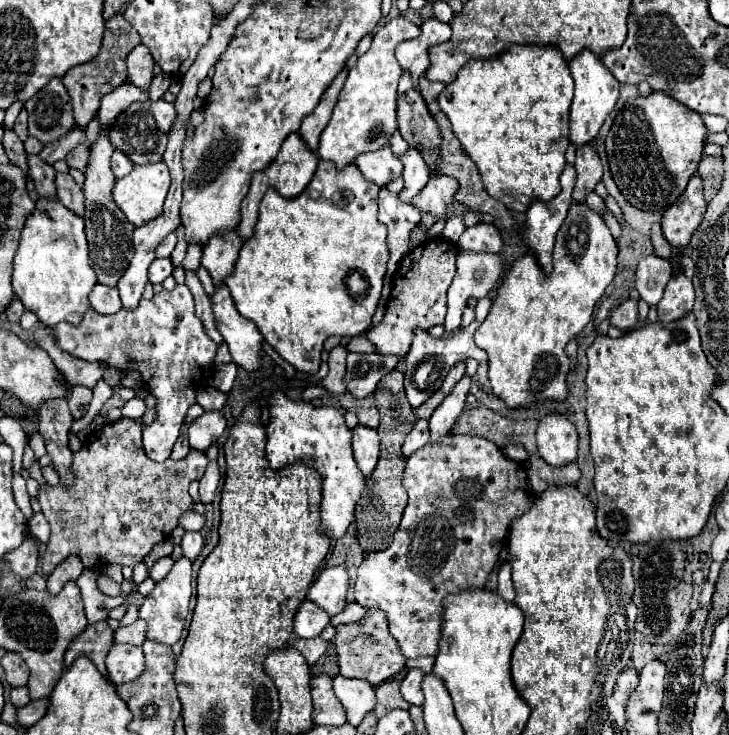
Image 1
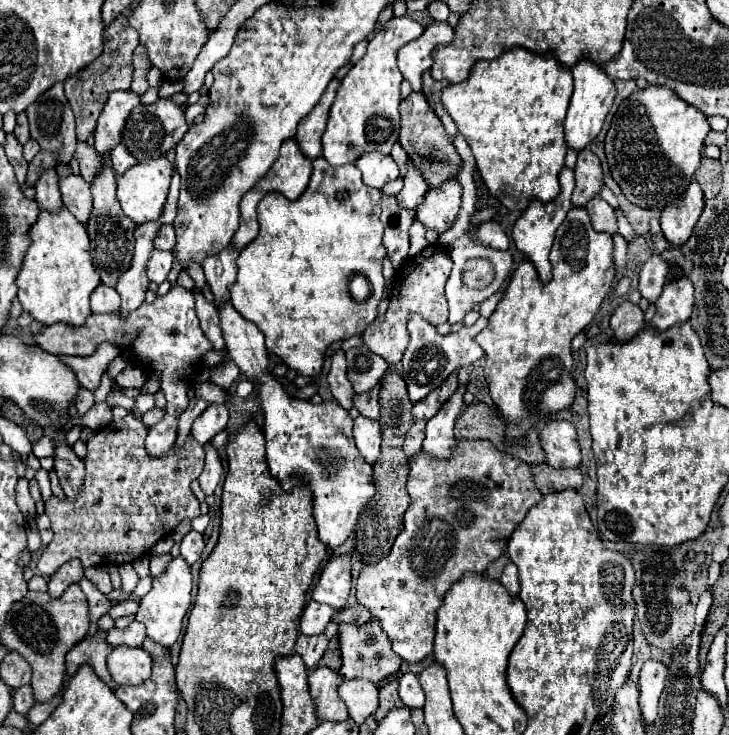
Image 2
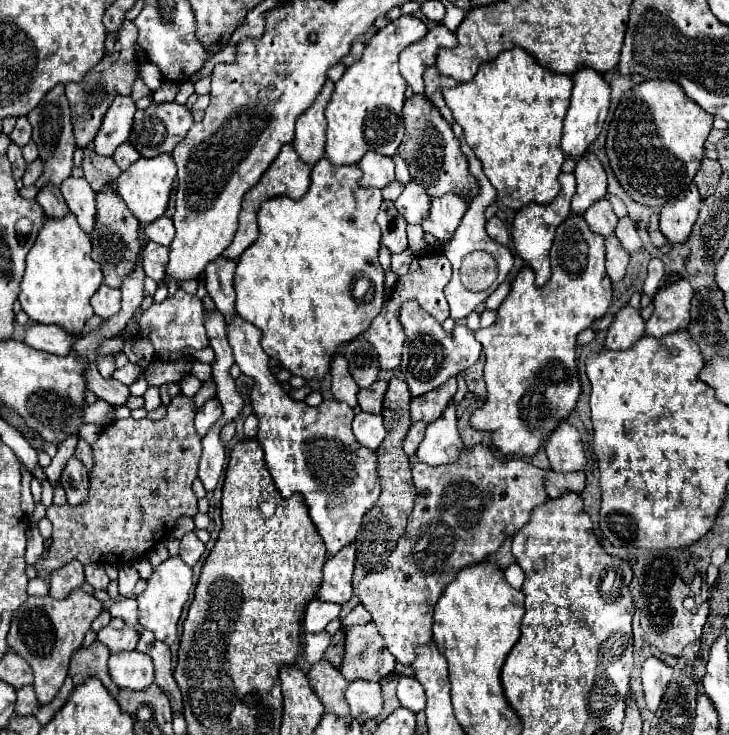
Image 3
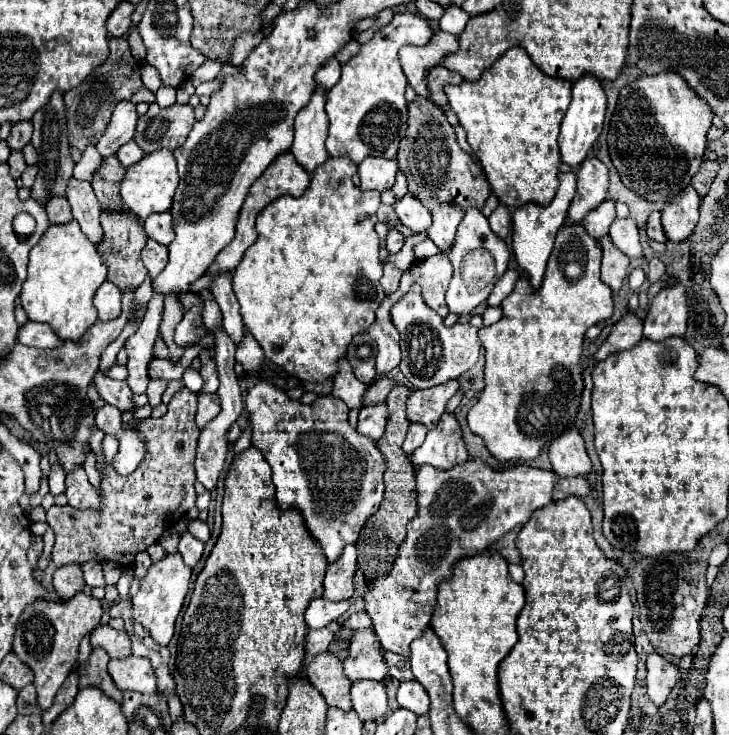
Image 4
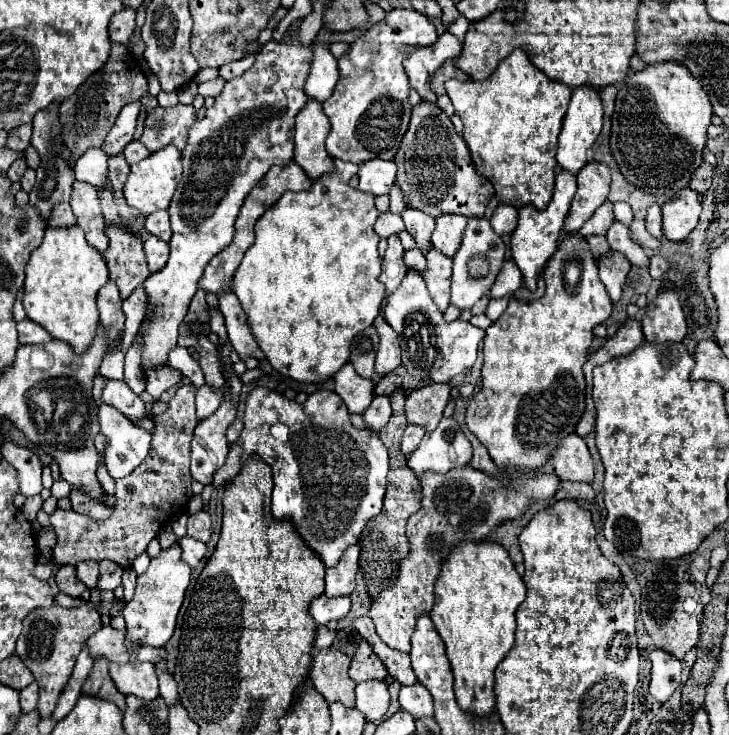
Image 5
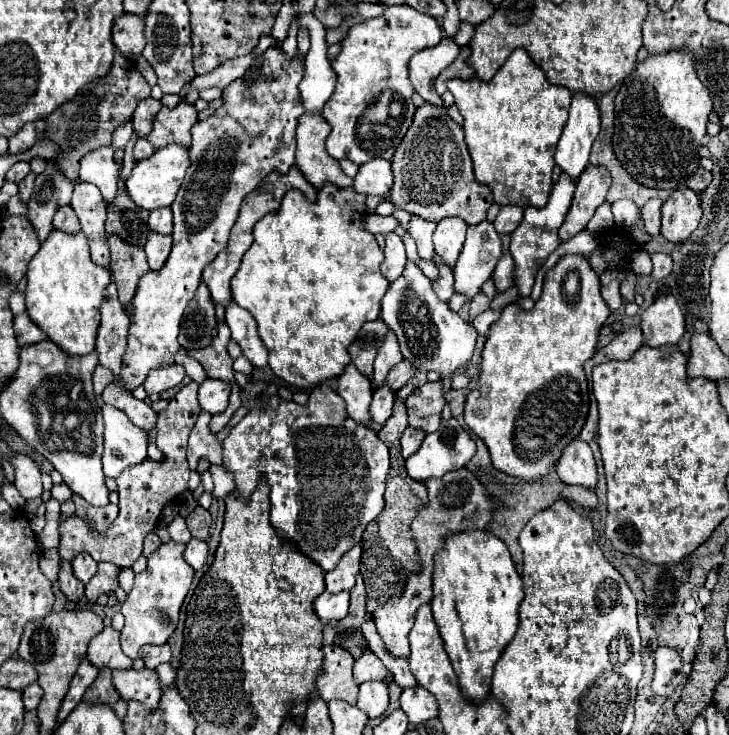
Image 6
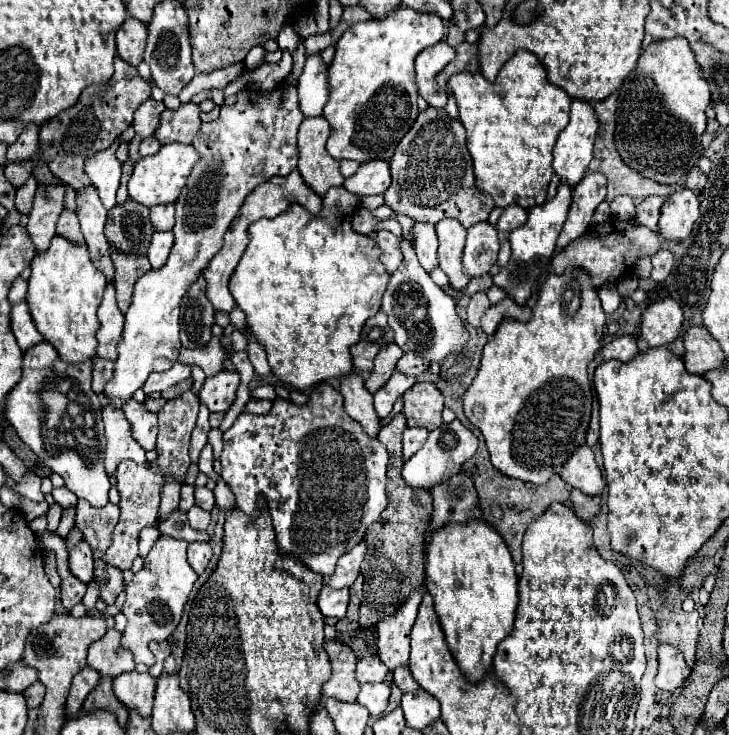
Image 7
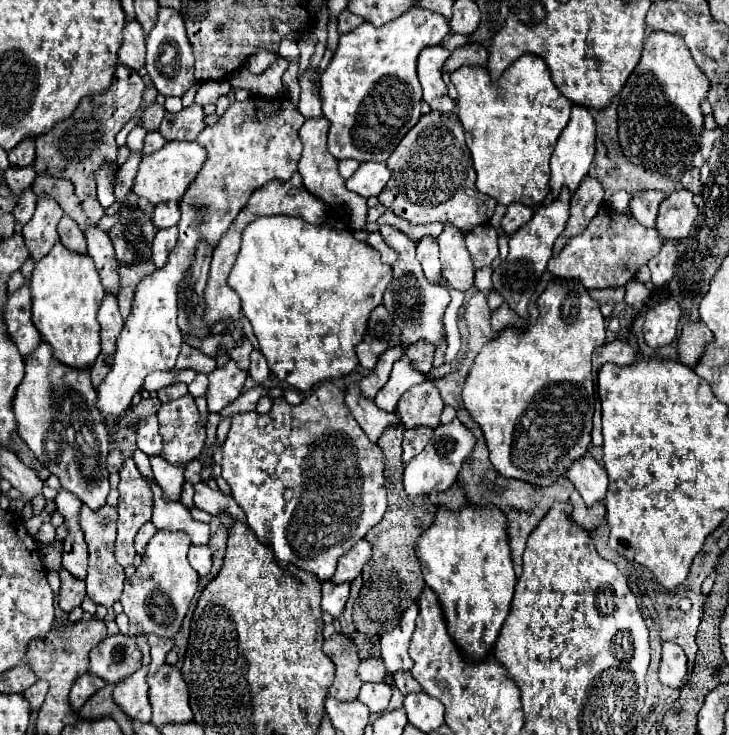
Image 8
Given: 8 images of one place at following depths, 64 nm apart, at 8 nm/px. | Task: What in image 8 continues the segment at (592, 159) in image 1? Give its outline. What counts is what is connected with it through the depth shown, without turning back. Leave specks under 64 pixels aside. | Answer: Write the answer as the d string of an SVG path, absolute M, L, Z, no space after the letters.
M586 176L578 190L574 192L572 196L572 202L570 202L570 218L568 218L568 224L564 228L564 232L558 236L556 244L554 244L554 256L564 248L564 244L578 236L580 232L584 232L584 228L588 228L590 220L598 214L600 206L604 202L604 188L602 184L592 178L592 176Z

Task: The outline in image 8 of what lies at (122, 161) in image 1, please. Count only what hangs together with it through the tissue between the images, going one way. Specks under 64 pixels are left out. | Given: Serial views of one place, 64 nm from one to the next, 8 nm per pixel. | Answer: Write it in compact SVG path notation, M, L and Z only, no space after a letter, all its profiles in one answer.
M148 132L148 134L146 134L146 138L144 138L144 148L142 148L144 156L154 154L160 146L164 146L164 142L166 142L166 140L164 140L158 132Z

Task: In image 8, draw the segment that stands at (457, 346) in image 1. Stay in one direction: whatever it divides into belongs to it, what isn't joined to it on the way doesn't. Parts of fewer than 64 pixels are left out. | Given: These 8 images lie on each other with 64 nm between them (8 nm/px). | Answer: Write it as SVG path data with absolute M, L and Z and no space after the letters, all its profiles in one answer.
M388 224L380 226L380 232L384 240L400 254L400 258L392 266L392 282L384 292L384 306L392 310L392 320L396 326L400 326L400 346L412 346L418 340L426 340L428 344L438 348L444 342L444 312L450 304L450 294L440 284L432 284L426 280L422 266L416 260L416 244L410 238Z

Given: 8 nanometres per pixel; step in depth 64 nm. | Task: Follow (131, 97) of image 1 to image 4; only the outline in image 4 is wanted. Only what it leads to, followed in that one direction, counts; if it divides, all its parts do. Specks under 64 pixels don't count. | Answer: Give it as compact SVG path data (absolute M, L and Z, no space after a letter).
M120 100L104 130L104 136L96 144L96 150L100 152L100 156L104 158L114 156L122 144L132 140L136 130L136 120L138 120L136 106L130 100Z

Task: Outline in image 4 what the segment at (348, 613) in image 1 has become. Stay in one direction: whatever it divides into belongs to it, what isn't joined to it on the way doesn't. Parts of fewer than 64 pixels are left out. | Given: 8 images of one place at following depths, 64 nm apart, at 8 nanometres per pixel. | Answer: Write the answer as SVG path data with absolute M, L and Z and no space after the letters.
M354 612L350 614L350 618L344 622L344 628L350 628L350 630L356 630L356 628L368 628L372 626L370 622L370 616L366 612Z

